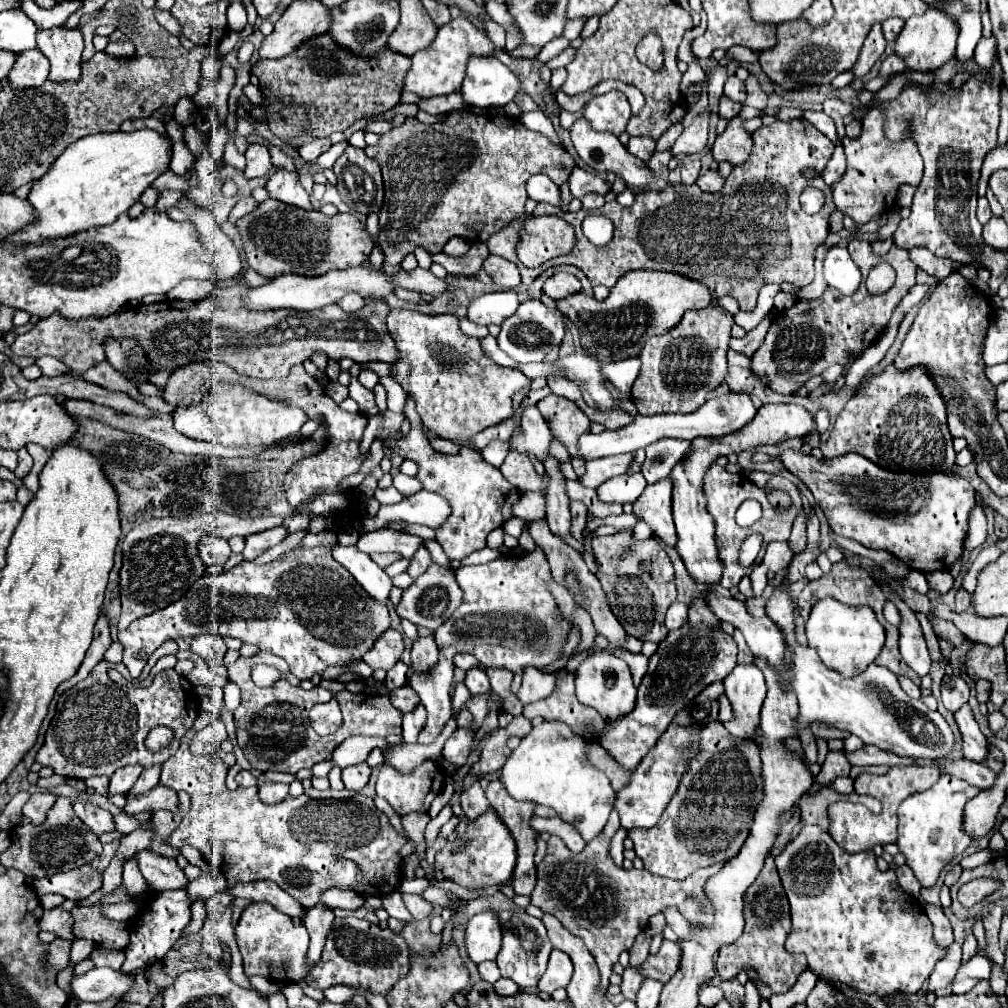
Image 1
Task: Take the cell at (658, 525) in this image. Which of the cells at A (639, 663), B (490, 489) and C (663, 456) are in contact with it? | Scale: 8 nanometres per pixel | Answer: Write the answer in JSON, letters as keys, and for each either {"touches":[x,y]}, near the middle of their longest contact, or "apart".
{"A":"apart","B":"apart","C":{"touches":[658,480]}}

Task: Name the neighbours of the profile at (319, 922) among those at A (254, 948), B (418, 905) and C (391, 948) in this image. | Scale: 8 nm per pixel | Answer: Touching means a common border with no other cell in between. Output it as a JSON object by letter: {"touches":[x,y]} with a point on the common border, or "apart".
{"A":{"touches":[308,943]},"B":"apart","C":{"touches":[324,944]}}

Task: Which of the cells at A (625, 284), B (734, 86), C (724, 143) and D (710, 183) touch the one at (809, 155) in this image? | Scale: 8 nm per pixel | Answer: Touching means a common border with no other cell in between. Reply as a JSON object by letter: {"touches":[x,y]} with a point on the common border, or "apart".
{"A":{"touches":[668,272]},"B":"apart","C":{"touches":[748,154]},"D":{"touches":[707,191]}}

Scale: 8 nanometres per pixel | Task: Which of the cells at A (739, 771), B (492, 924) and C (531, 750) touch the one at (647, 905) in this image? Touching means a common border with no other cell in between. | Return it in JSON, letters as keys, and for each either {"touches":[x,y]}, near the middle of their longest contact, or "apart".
{"A":{"touches":[681,879]},"B":"apart","C":{"touches":[602,828]}}

